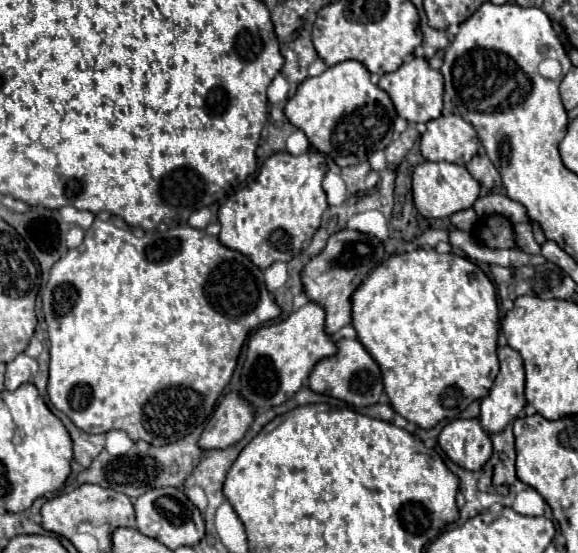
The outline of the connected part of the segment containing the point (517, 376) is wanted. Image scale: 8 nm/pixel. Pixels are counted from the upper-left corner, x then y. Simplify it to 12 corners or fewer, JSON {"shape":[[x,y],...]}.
{"shape":[[499,350],[501,370],[481,402],[479,422],[499,434],[525,402],[519,352]]}

